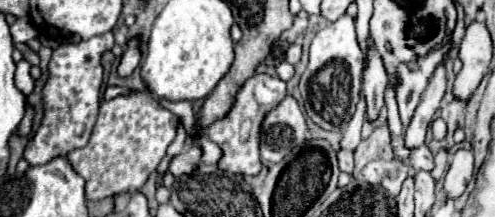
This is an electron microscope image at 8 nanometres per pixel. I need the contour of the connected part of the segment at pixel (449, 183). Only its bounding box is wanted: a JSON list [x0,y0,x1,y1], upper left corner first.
[444,148,474,198]

